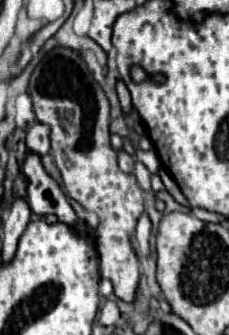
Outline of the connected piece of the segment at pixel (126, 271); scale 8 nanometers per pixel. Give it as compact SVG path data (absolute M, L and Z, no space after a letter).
M69 48L51 50L29 80L35 118L51 128L51 156L61 172L69 198L99 216L97 252L101 278L113 282L113 292L125 302L139 296L139 258L135 254L135 224L145 212L145 194L133 174L121 172L109 144L109 100L89 74L85 60Z

